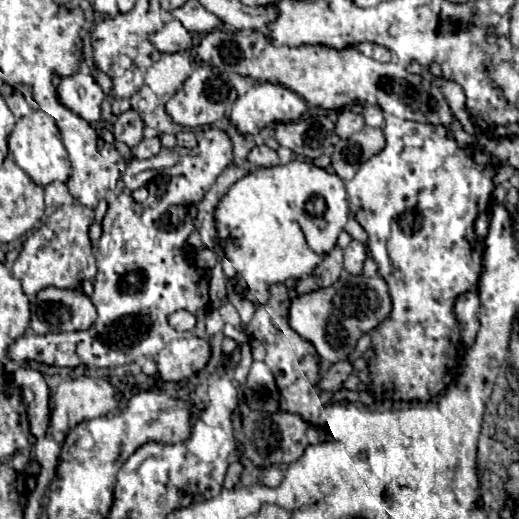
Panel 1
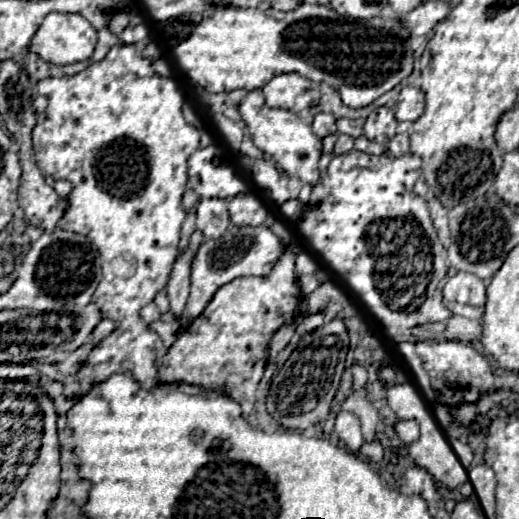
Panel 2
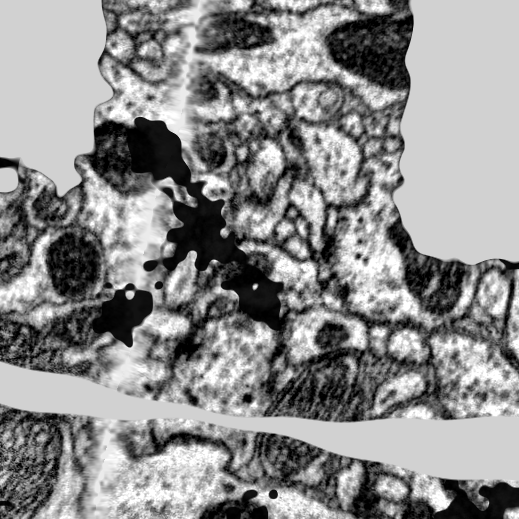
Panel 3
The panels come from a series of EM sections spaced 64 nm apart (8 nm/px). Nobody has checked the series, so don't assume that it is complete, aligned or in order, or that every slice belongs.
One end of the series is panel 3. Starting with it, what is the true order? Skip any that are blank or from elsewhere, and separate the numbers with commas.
3, 2, 1

